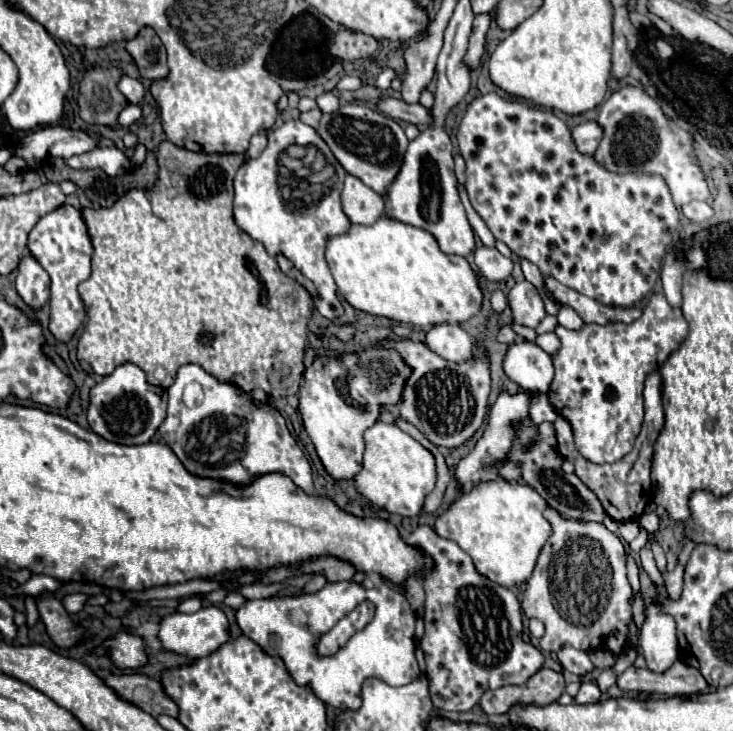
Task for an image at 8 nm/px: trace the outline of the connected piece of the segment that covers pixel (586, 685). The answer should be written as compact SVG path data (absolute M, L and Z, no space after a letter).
M582 682L576 698L574 698L578 704L592 704L592 702L598 702L600 700L600 690L596 684L592 682Z

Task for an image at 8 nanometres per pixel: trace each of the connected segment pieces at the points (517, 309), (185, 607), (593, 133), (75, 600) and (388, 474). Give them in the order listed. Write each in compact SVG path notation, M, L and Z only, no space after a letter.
M526 280L514 284L514 288L508 292L508 304L512 310L514 322L528 328L536 328L546 316L538 290Z
M197 597L184 599L177 607L178 611L183 613L194 613L202 608L202 602Z
M582 122L580 126L576 126L572 130L574 142L582 154L594 154L602 140L602 134L604 134L604 130L598 122Z
M64 594L62 596L62 604L68 612L80 612L86 600L88 600L88 594Z
M376 422L366 430L366 450L362 470L354 476L354 488L374 506L390 514L416 516L424 506L424 498L434 490L436 466L434 456L396 424Z

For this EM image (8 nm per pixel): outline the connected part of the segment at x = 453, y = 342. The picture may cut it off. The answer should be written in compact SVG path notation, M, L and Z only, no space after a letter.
M438 324L426 334L426 344L438 356L462 364L472 358L474 338L458 324Z

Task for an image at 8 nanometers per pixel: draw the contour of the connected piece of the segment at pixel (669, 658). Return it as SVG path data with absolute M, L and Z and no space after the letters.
M660 602L646 604L644 624L640 628L640 648L648 662L648 670L664 672L678 658L676 622L670 614L662 612Z

